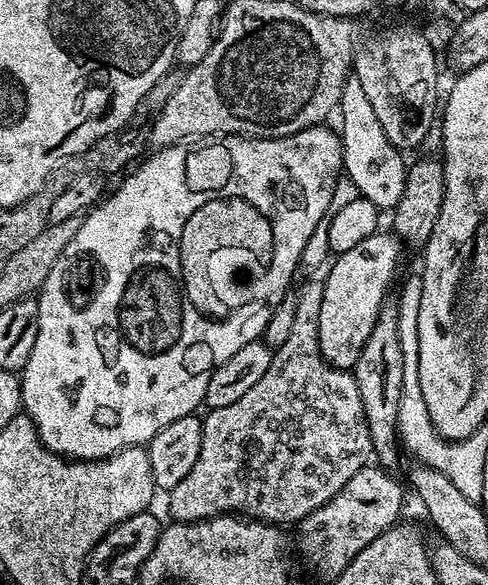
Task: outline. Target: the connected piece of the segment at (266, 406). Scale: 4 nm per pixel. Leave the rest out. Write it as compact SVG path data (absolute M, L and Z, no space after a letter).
M323 281L308 282L295 295L294 325L286 344L275 347L266 376L234 404L211 408L202 421L202 452L190 476L167 491L168 510L178 522L201 522L220 514L247 516L269 524L299 524L306 516L346 488L350 476L369 465L373 457L370 428L364 419L355 373L334 368L322 356L318 314L322 312Z

